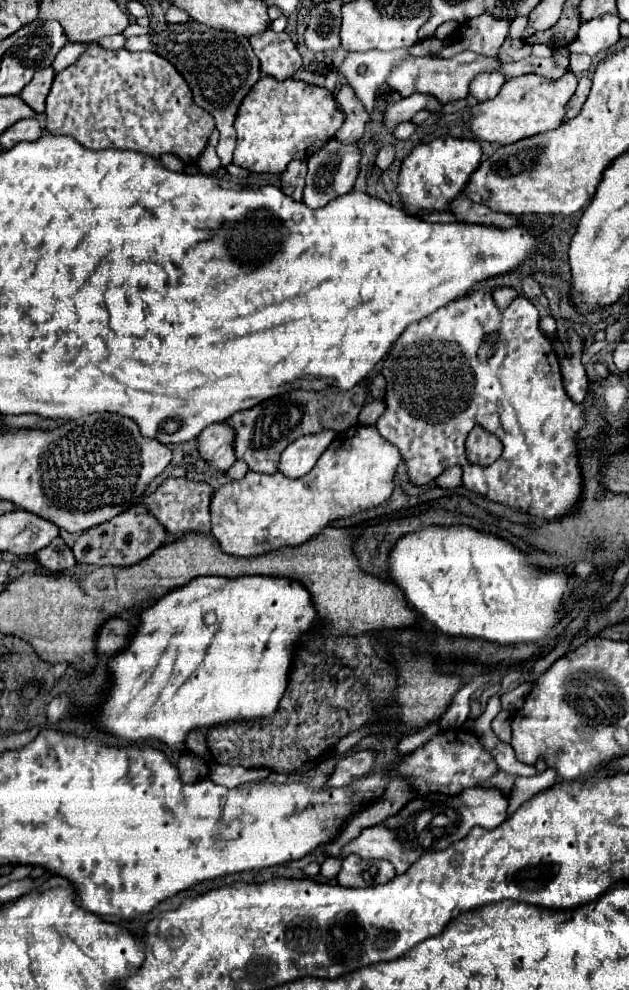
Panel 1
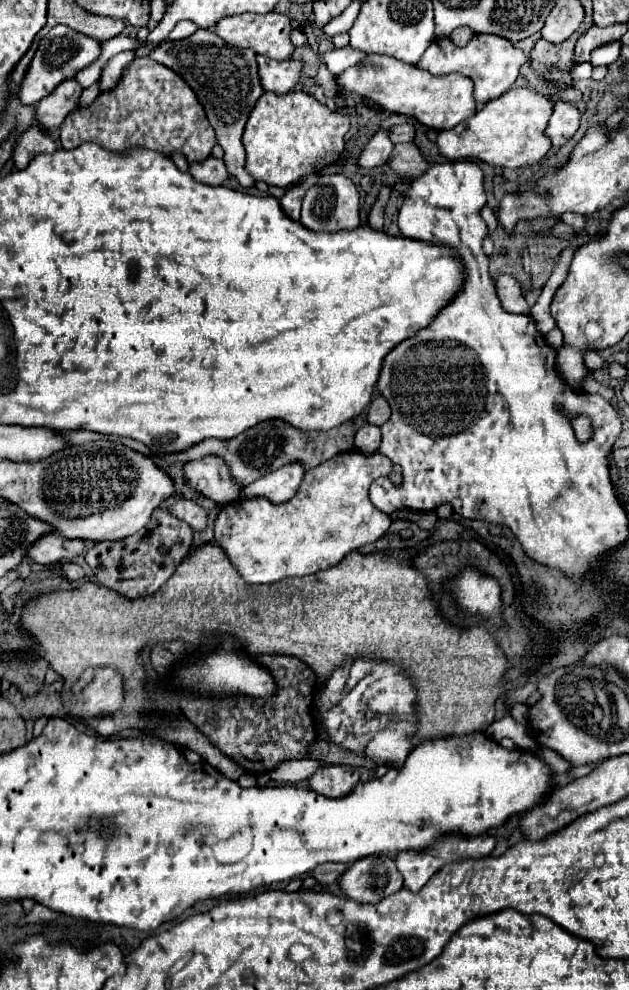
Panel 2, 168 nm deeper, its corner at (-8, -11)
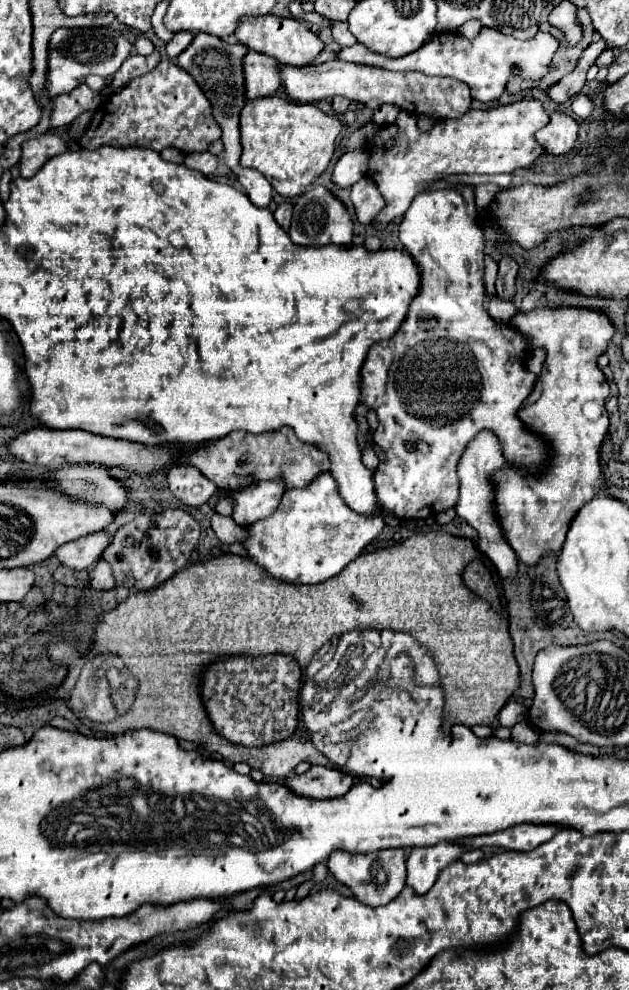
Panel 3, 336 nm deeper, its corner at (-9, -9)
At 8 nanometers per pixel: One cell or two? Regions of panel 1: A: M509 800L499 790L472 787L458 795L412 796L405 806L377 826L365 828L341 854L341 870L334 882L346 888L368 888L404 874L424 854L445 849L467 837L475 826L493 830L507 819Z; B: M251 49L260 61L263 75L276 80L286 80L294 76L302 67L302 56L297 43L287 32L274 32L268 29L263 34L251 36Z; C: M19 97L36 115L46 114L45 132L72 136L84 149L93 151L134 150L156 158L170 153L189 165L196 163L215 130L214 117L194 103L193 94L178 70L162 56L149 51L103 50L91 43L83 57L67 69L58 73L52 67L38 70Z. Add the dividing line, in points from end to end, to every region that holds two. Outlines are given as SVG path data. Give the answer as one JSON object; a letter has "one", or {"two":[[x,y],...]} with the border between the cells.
{"A":{"two":[[342,859],[349,853],[354,853],[359,858],[386,859],[393,866],[396,874]]},"B":"one","C":{"two":[[56,73],[45,100],[45,112]]}}

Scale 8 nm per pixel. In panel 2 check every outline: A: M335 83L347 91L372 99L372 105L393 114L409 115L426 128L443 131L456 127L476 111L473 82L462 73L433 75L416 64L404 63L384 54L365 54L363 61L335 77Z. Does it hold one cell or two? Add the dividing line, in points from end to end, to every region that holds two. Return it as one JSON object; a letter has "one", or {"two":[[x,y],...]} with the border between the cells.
{"A":"one"}

